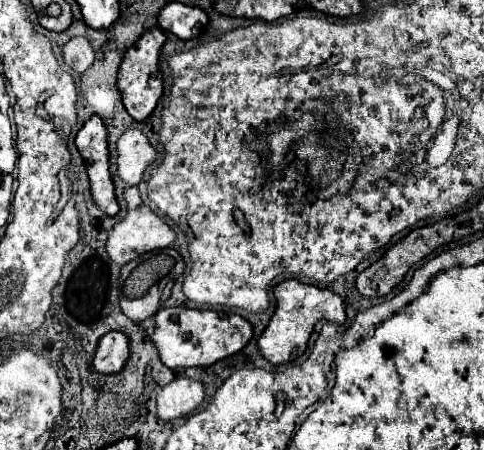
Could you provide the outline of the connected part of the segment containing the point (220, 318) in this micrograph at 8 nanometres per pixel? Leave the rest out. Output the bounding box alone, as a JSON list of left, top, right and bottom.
[152,307,254,369]

